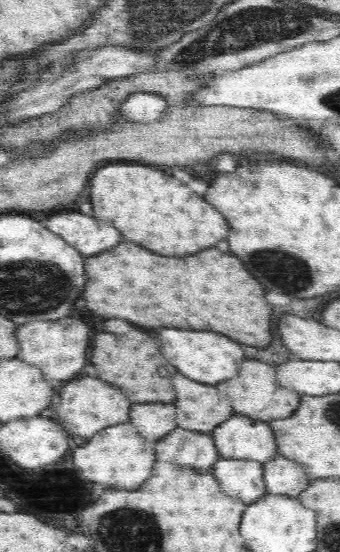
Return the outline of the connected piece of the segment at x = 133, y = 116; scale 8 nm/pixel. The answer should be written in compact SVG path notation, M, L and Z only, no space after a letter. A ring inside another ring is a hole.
M132 92L116 112L124 116L130 122L138 124L148 124L156 122L164 110L166 110L166 100L158 92Z

